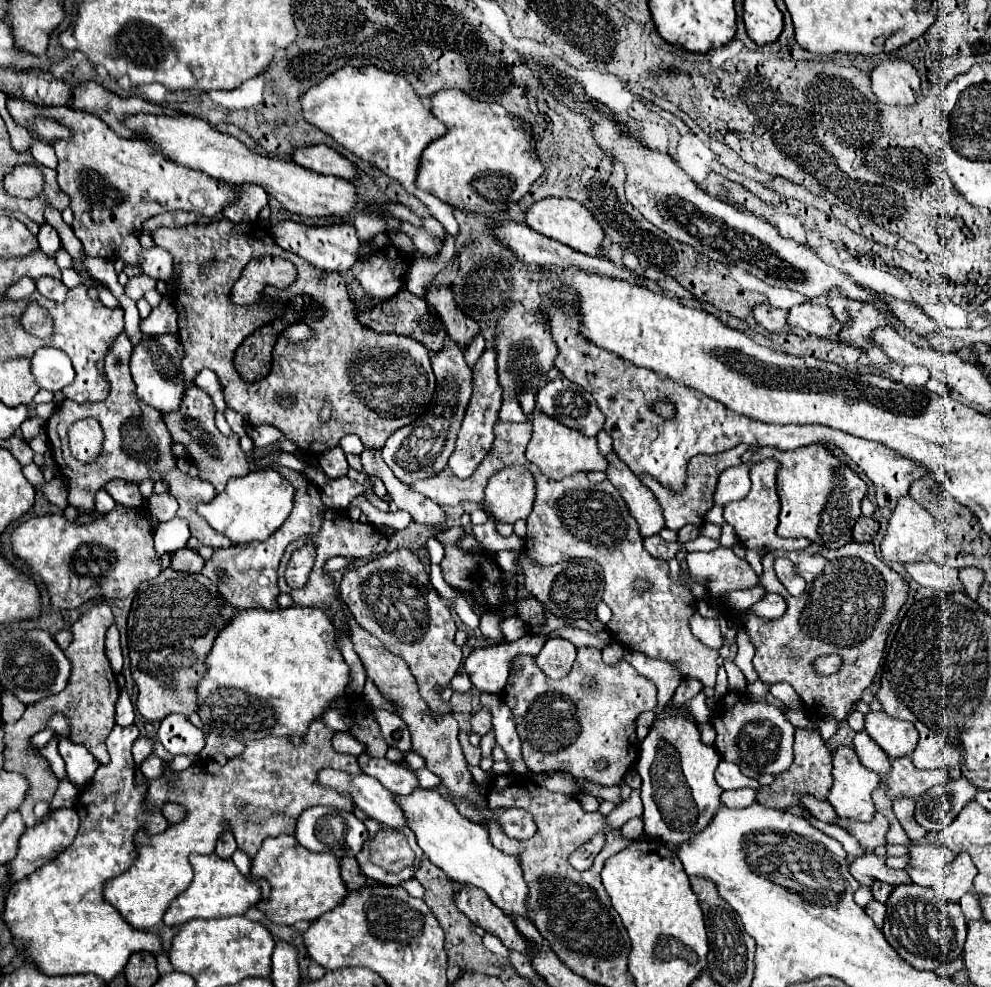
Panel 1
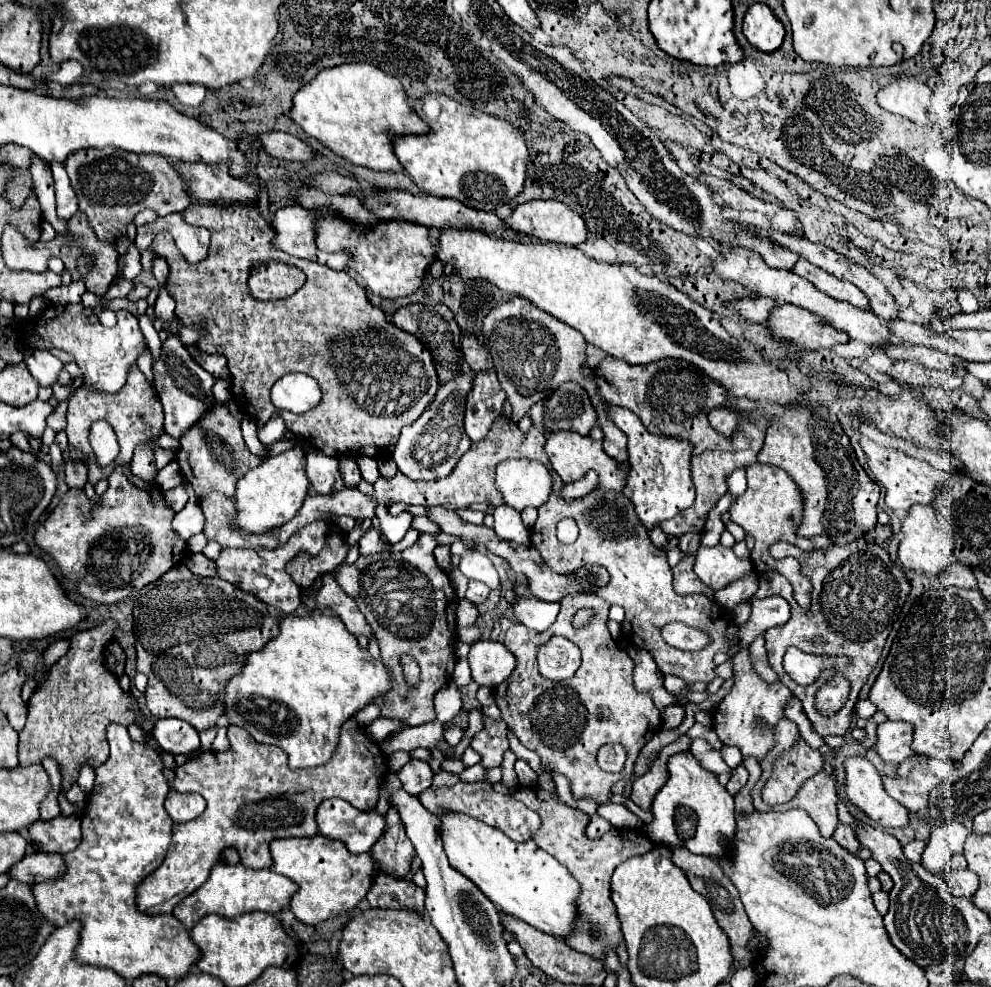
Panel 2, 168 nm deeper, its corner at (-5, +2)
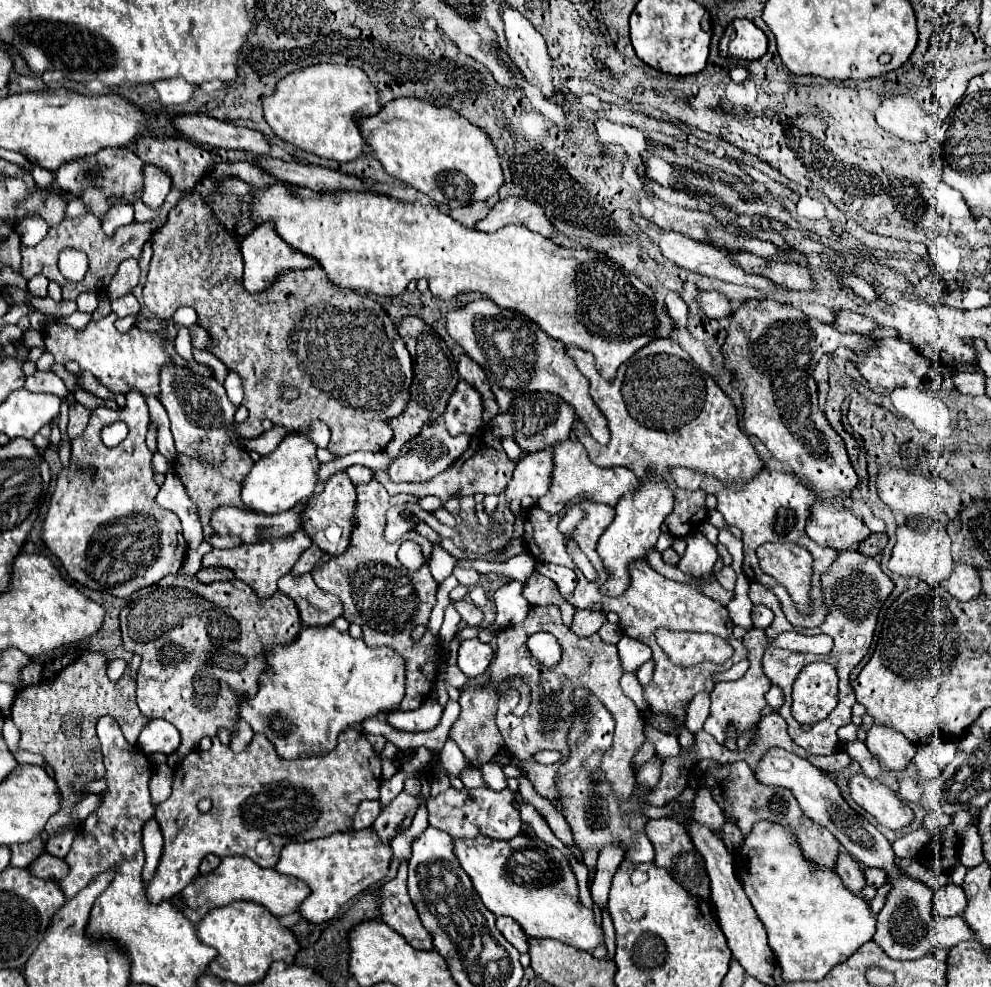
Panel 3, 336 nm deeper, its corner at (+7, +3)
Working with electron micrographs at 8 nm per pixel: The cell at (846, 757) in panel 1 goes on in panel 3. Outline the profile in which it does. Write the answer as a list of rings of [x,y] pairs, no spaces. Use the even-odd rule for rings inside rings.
[[[858,774],[850,780],[850,794],[856,804],[860,804],[878,820],[878,824],[888,830],[902,830],[914,818],[912,808],[904,804],[892,788],[878,780],[870,780],[864,774]]]

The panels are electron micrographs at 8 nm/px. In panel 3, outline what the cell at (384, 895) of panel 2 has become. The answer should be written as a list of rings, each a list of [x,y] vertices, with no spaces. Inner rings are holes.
[[[408,862],[400,863],[398,876],[384,884],[378,892],[382,902],[382,916],[380,920],[394,928],[398,934],[406,938],[406,942],[418,950],[434,950],[430,942],[430,932],[424,930],[416,910],[410,902],[407,890]]]

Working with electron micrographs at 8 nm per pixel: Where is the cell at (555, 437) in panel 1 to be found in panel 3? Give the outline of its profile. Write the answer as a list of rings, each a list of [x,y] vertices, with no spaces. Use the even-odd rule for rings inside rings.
[[[558,442],[554,446],[554,474],[552,474],[552,486],[550,492],[538,498],[538,508],[546,510],[548,514],[558,514],[564,510],[564,506],[578,498],[578,496],[588,496],[588,500],[602,502],[608,506],[616,506],[618,500],[626,492],[634,492],[640,488],[640,480],[634,476],[632,470],[626,468],[600,468],[594,462],[590,462],[586,448],[580,442]]]

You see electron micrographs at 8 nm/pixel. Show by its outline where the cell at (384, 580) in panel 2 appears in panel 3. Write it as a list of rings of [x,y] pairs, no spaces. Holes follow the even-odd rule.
[[[368,482],[356,486],[358,502],[356,502],[356,520],[358,526],[352,532],[350,550],[346,550],[344,558],[330,558],[326,566],[314,570],[314,582],[320,590],[328,594],[336,594],[344,604],[344,618],[348,622],[356,622],[362,628],[362,638],[368,646],[390,646],[406,660],[406,696],[400,704],[400,710],[416,710],[434,690],[436,678],[436,662],[432,660],[432,652],[440,652],[438,636],[426,632],[418,644],[410,640],[410,632],[418,624],[428,624],[432,606],[436,604],[438,584],[434,582],[428,564],[424,564],[418,572],[410,574],[396,558],[396,552],[404,540],[414,540],[422,546],[424,558],[430,558],[432,544],[416,534],[408,532],[398,542],[390,544],[384,540],[386,528],[386,512],[400,502],[418,502],[418,496],[400,494],[388,496],[386,488],[380,482]]]

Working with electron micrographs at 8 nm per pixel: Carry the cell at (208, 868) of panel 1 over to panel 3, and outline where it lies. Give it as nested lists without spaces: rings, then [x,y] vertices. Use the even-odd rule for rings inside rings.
[[[226,856],[222,858],[220,866],[208,874],[192,880],[174,900],[172,904],[182,910],[182,914],[192,920],[192,924],[198,924],[204,914],[208,914],[212,908],[228,906],[236,900],[252,900],[268,908],[274,916],[286,916],[292,912],[298,912],[298,906],[310,896],[310,888],[306,888],[306,882],[276,872],[274,868],[260,868],[256,862],[252,862],[246,856]]]

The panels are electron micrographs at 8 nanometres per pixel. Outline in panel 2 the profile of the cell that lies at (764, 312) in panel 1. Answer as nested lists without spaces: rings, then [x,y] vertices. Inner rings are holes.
[[[746,297],[740,301],[734,301],[734,307],[740,311],[744,319],[752,323],[766,323],[776,303],[770,303],[770,299],[762,299],[762,297]]]

